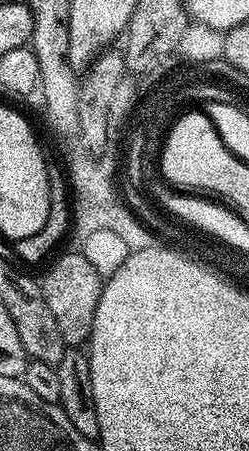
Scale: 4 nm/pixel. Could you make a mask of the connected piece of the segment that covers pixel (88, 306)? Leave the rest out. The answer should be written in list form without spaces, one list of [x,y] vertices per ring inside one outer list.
[[[83,252],[65,253],[46,271],[45,279],[40,282],[40,286],[47,308],[56,320],[56,326],[59,327],[59,333],[66,346],[84,346],[93,333],[95,311],[99,307],[103,288],[102,273],[86,259]]]

